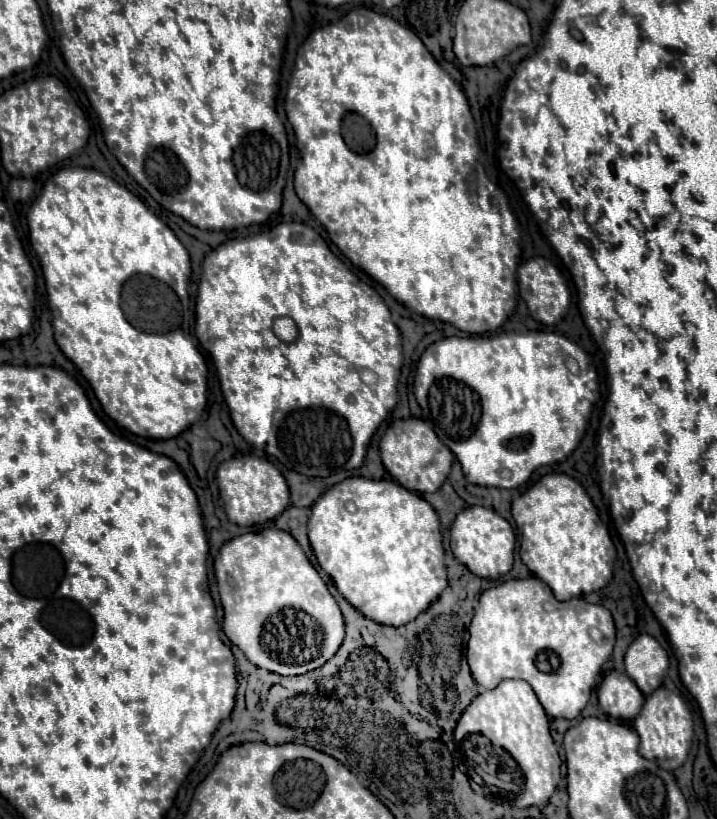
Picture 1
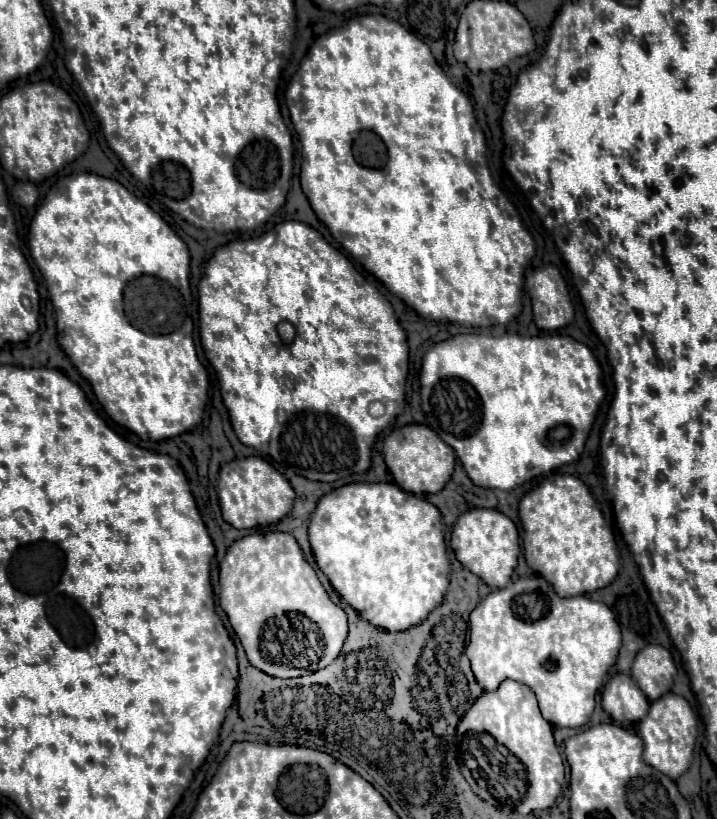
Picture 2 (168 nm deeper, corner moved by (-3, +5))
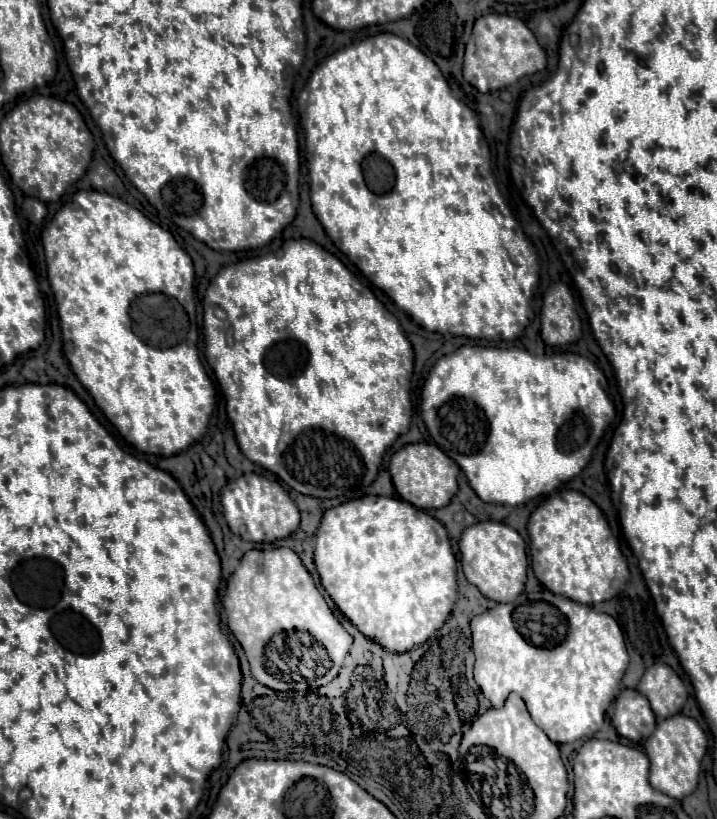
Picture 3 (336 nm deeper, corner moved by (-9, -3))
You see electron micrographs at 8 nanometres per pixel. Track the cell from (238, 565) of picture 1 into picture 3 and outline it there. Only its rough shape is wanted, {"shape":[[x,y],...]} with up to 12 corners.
{"shape":[[290,548],[248,550],[228,626],[252,676],[306,692],[352,636]]}

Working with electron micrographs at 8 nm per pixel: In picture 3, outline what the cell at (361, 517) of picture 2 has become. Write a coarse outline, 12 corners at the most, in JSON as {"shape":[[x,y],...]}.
{"shape":[[394,496],[324,512],[324,590],[392,652],[458,598],[442,522]]}

